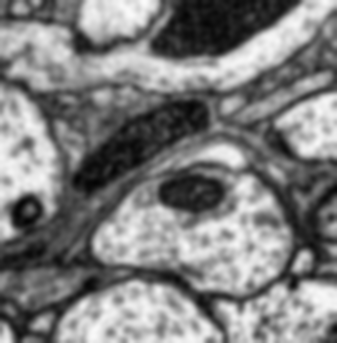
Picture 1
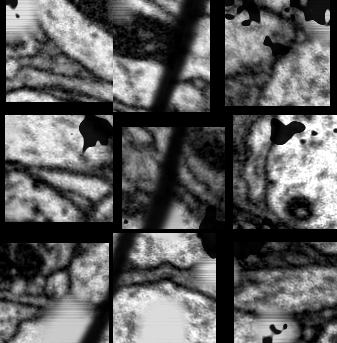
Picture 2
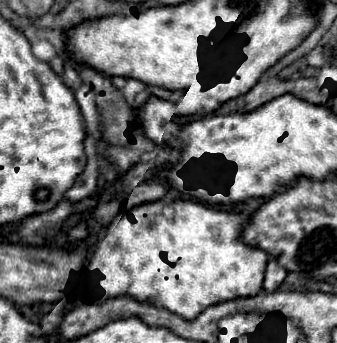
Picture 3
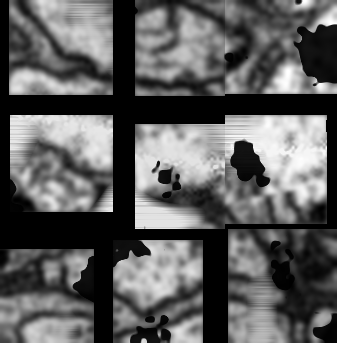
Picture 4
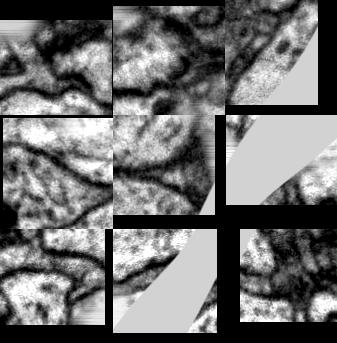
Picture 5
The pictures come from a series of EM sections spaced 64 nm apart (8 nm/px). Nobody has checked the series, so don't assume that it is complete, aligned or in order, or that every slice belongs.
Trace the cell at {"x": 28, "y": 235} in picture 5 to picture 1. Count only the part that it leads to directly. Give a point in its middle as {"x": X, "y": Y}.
{"x": 302, "y": 264}

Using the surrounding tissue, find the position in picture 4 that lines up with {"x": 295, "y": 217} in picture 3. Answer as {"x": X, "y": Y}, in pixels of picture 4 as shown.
{"x": 46, "y": 188}

